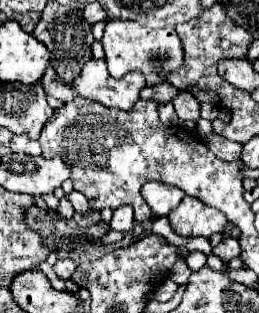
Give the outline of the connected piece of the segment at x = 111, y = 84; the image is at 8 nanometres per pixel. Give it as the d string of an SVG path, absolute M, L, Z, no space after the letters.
M95 58L85 62L81 74L73 80L77 96L119 110L131 110L139 100L139 92L143 86L145 86L143 74L129 72L123 78L111 78L105 62Z

